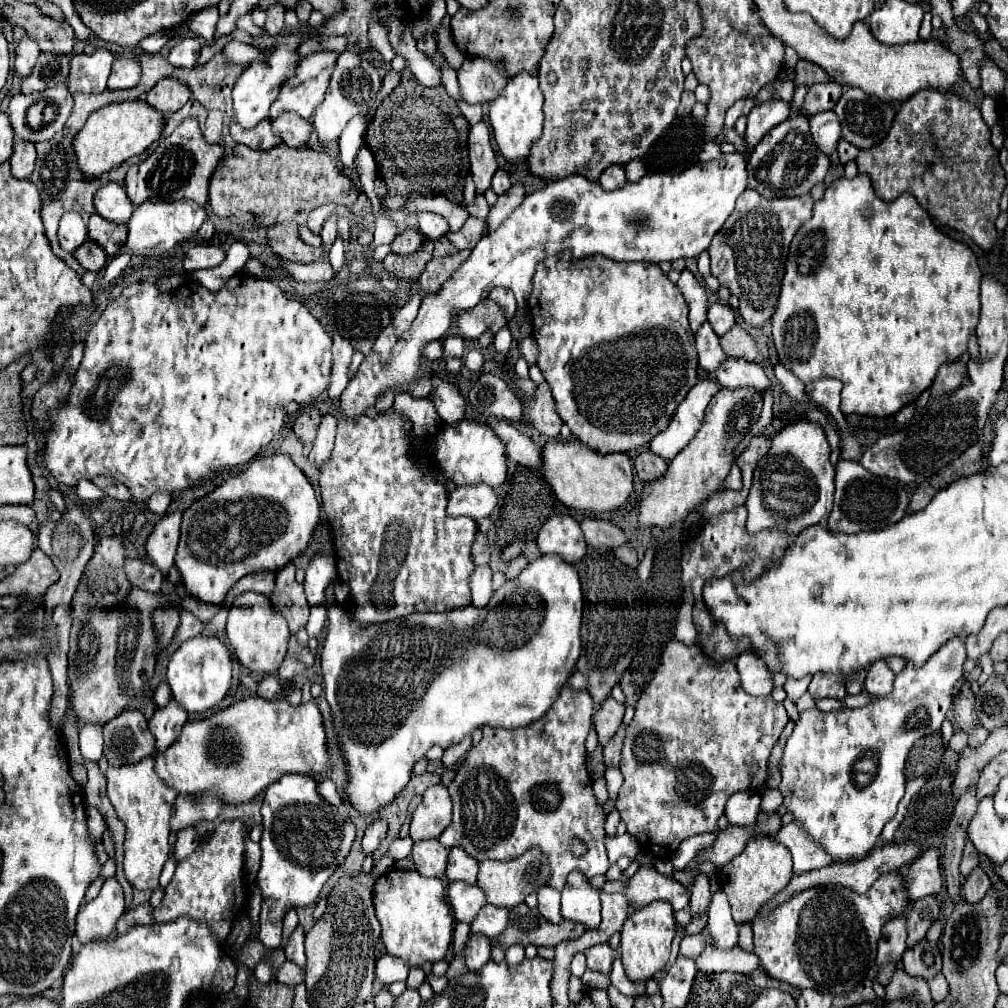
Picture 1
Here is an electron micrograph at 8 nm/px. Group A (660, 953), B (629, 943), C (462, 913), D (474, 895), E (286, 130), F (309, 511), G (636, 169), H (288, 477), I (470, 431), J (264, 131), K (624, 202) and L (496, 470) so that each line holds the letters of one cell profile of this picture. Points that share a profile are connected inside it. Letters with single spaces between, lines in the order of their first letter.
A B
C D
E
F H
G
I L
J
K

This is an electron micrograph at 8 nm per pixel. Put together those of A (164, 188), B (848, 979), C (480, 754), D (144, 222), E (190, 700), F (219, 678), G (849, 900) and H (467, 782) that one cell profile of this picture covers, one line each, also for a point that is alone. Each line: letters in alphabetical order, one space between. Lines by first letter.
A
B G
C H
D
E F

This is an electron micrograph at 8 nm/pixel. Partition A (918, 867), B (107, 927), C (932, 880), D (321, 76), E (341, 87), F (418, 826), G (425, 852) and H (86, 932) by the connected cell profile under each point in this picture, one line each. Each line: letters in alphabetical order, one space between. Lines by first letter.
A C
B H
D
E
F
G

